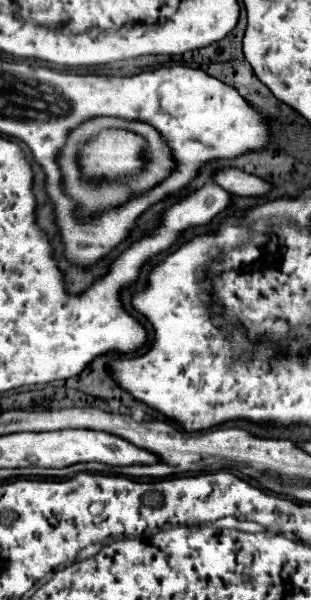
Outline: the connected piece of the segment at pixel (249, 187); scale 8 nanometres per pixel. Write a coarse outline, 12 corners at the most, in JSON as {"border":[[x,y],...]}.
{"border":[[220,168],[214,182],[238,196],[262,196],[270,186],[238,168]]}

